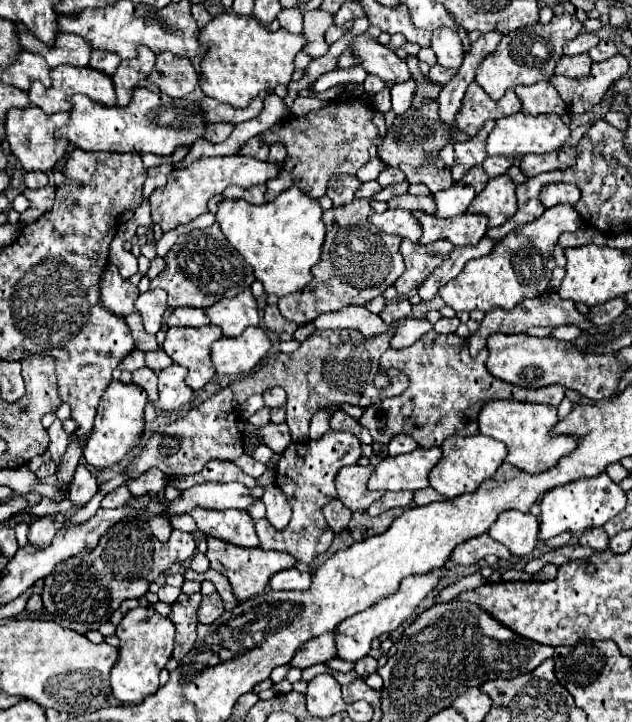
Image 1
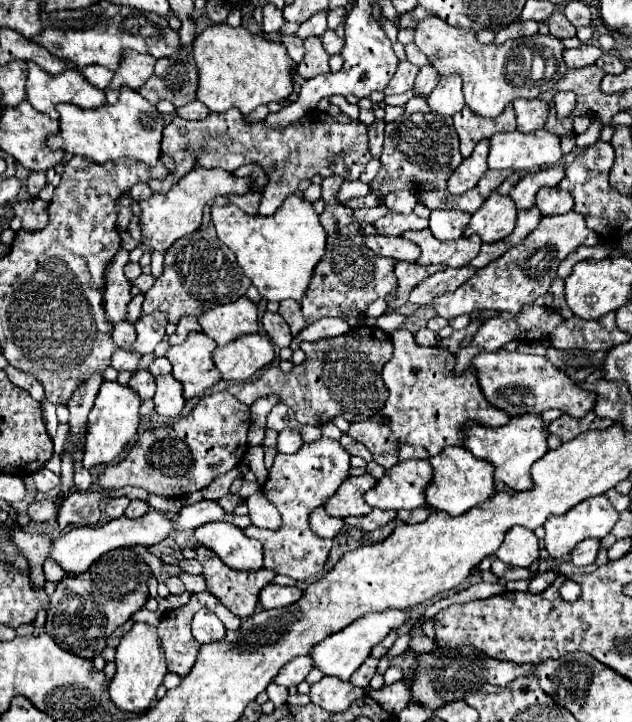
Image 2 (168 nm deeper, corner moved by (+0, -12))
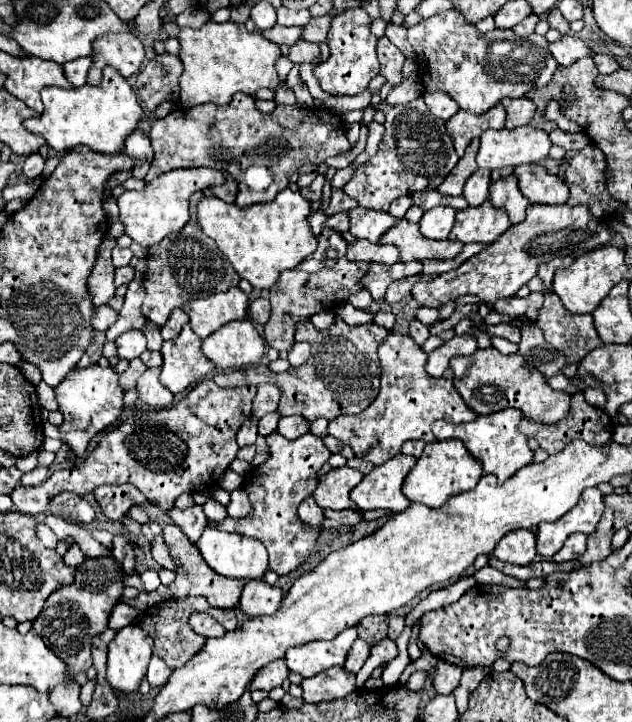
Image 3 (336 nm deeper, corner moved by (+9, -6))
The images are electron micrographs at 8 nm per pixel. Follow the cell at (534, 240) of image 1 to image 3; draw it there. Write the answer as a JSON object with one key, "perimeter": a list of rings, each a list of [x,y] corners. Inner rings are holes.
{"perimeter":[[[529,204],[527,218],[521,224],[505,230],[491,246],[481,250],[477,256],[463,262],[459,268],[437,276],[431,282],[419,282],[411,288],[411,296],[419,302],[419,306],[439,308],[441,304],[455,300],[457,296],[475,294],[483,302],[495,304],[499,298],[513,296],[521,286],[525,286],[537,272],[537,266],[543,260],[553,260],[557,256],[567,256],[575,252],[575,258],[581,254],[601,248],[609,242],[611,232],[607,224],[589,214],[587,206],[535,206]]]}

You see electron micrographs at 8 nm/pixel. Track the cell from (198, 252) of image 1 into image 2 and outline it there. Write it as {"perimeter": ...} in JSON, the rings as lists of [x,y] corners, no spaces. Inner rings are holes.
{"perimeter":[[[212,226],[198,230],[184,240],[176,240],[164,258],[164,272],[146,292],[144,312],[164,312],[168,322],[178,324],[182,316],[202,316],[214,306],[236,302],[252,286],[250,278],[240,270],[236,256],[218,240]]]}

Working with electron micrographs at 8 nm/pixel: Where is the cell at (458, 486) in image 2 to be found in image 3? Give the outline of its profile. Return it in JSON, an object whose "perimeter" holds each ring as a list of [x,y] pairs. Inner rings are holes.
{"perimeter":[[[443,440],[425,446],[415,468],[405,478],[403,494],[411,502],[421,502],[429,508],[441,508],[451,496],[475,488],[481,476],[483,468],[479,462],[475,462],[475,458],[471,458],[471,452],[463,446],[461,440]]]}

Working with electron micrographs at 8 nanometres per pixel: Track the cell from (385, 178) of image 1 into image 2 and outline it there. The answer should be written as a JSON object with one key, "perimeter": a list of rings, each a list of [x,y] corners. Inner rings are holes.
{"perimeter":[[[400,190],[400,192],[390,192],[388,196],[384,196],[384,202],[386,202],[386,206],[388,206],[392,212],[410,214],[410,212],[414,210],[414,204],[418,202],[418,198],[416,198],[414,192]]]}

